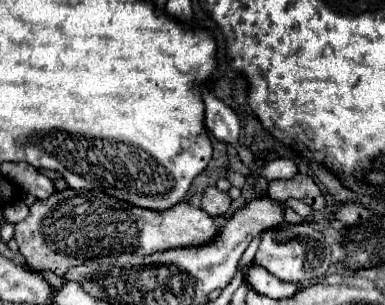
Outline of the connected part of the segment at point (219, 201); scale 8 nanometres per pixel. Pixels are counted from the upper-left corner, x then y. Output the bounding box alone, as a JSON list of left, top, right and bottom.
[202,188,230,216]

